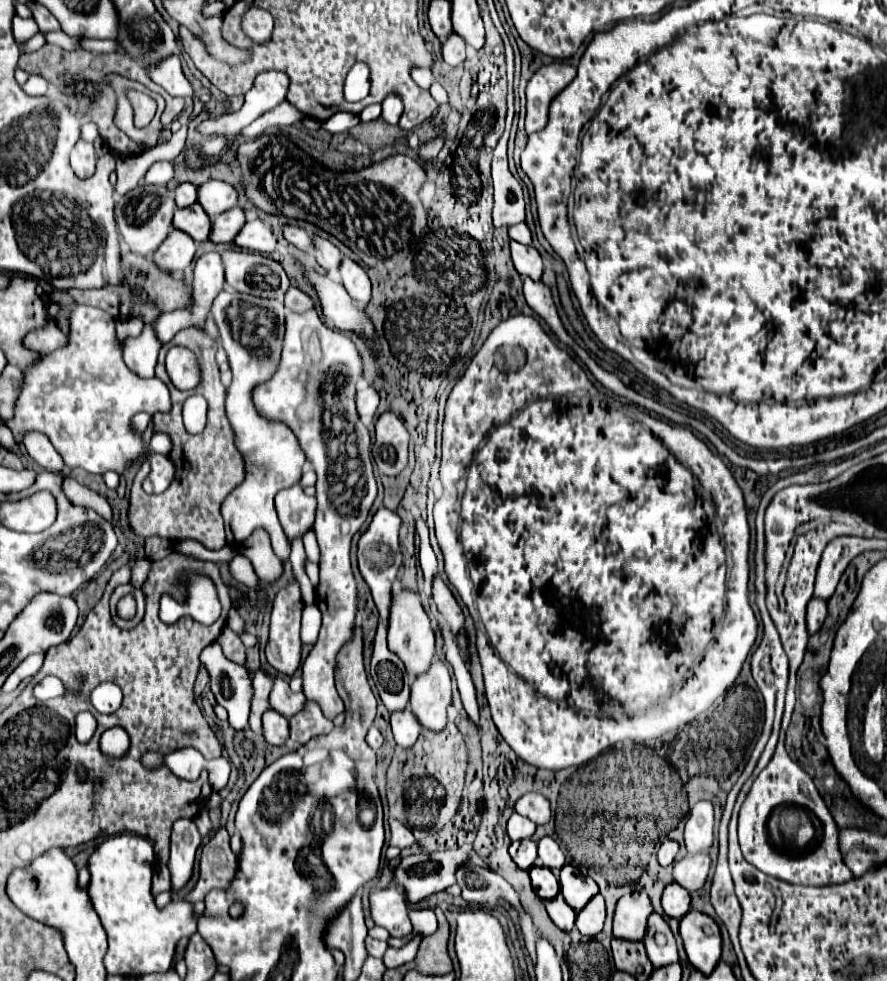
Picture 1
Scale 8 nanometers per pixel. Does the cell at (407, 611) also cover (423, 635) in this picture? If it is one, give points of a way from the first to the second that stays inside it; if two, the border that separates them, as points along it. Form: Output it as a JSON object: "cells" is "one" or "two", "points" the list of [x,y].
{"cells":"one","points":[[410,626]]}

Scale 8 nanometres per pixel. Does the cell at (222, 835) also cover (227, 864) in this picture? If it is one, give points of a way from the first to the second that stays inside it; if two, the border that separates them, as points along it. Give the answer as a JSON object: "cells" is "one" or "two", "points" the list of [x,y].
{"cells":"one","points":[[217,851]]}

